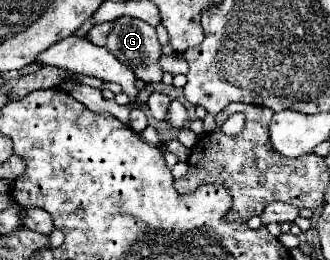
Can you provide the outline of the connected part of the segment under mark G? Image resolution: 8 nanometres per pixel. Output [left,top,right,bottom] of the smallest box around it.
[105,16,163,82]

